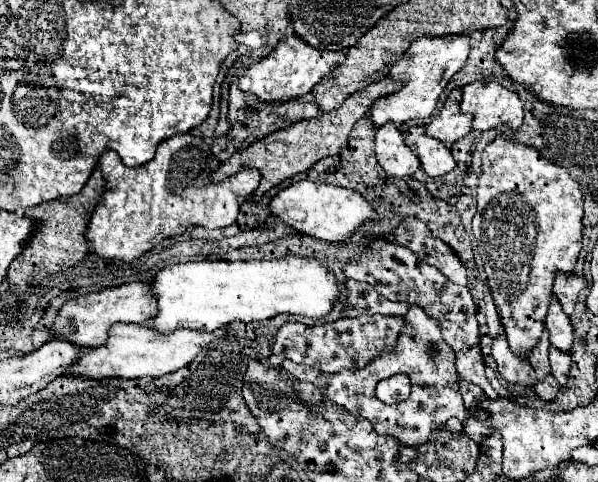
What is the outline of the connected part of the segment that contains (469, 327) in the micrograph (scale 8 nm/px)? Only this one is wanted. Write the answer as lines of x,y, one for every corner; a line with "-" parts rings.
373,240
371,246
365,248
365,252
359,256
359,260
345,266
345,276
371,284
387,300
407,302
411,306
417,304
431,318
439,320
443,340
455,350
459,376
481,386
489,398
493,400
499,398
497,392
491,388
489,380
485,378
485,362
479,346
479,326
475,318
475,304
465,286
457,286
451,280
447,280
435,266
421,262
421,258
415,252
385,240

